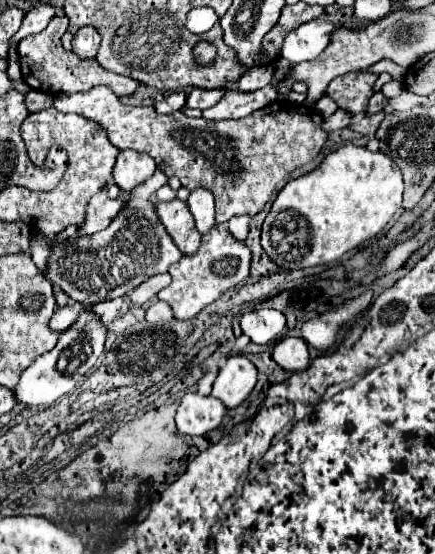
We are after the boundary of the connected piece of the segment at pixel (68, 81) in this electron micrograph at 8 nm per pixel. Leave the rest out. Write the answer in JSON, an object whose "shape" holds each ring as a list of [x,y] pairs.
{"shape":[[[55,16],[51,24],[35,34],[27,36],[19,42],[19,56],[21,56],[21,68],[23,68],[23,80],[29,84],[33,90],[41,90],[45,94],[75,94],[75,92],[89,92],[93,86],[107,86],[115,92],[115,96],[131,96],[137,92],[141,82],[103,70],[99,62],[93,60],[81,60],[73,52],[67,52],[61,46],[61,36],[67,30],[67,16]]]}

